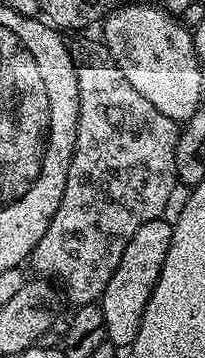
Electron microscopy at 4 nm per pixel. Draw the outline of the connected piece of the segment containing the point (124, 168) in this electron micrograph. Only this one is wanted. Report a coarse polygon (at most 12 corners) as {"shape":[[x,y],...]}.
{"shape":[[102,40],[69,48],[77,143],[31,252],[102,298],[177,184],[176,121]]}

